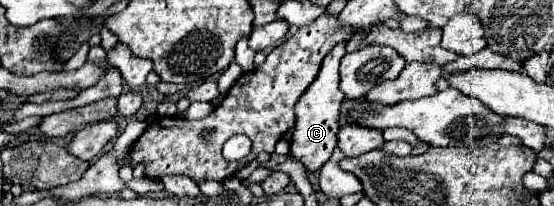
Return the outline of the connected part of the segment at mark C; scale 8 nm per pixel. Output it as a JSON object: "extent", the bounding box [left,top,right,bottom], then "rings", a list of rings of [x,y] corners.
{"extent":[291,43,347,171],"rings":[[[347,43],[335,45],[335,49],[327,53],[327,57],[323,59],[319,77],[315,77],[315,81],[307,87],[307,93],[303,93],[303,97],[295,105],[297,123],[295,123],[295,133],[291,141],[291,155],[295,159],[301,159],[307,171],[315,171],[323,167],[337,145],[339,107],[341,107],[341,101],[345,99],[345,95],[339,89],[339,61],[345,55],[345,47]]]}

